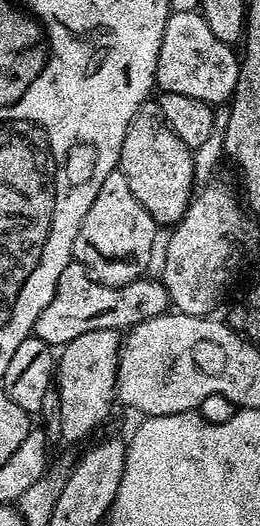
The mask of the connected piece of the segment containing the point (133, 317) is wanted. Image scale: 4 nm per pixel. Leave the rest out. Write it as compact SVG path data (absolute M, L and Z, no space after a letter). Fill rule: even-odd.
M73 259L69 261L66 271L58 275L54 299L50 299L46 307L42 307L34 335L47 345L63 347L78 339L78 335L86 335L86 331L127 331L146 319L169 312L169 309L167 289L160 279L141 279L125 285L103 285L88 274L82 263Z

